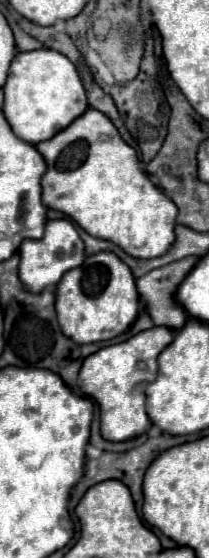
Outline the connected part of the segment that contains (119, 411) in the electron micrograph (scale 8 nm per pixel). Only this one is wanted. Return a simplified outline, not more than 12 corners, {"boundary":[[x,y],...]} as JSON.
{"boundary":[[153,326],[83,360],[79,388],[99,404],[101,434],[148,431],[137,362],[171,344]]}

